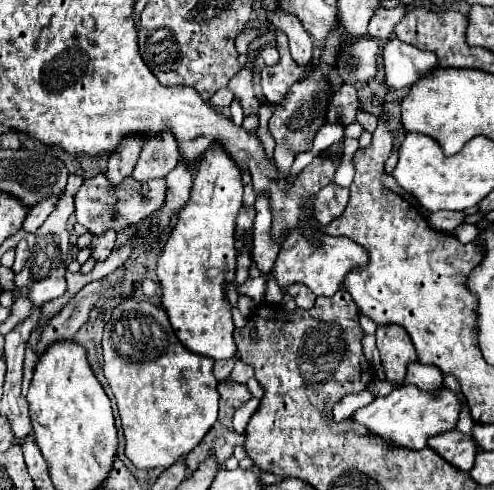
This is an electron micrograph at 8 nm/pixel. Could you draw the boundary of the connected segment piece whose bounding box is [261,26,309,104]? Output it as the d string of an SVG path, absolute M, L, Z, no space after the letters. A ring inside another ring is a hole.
M271 26L269 28L273 34L275 34L275 42L277 42L277 50L281 54L281 60L277 66L265 66L263 72L261 72L261 88L263 88L263 94L269 102L273 104L279 104L285 94L289 92L289 88L309 70L309 68L301 68L293 62L291 54L289 54L289 46L287 46L287 36Z

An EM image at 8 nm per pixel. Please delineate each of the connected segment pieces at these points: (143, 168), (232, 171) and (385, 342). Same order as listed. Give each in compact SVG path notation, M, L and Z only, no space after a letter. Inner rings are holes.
M165 132L151 140L145 140L139 162L133 170L133 180L145 182L153 178L165 178L177 166L177 140Z
M211 146L197 164L191 200L181 210L177 226L157 262L161 306L169 316L175 336L187 350L213 360L227 360L237 352L227 286L235 282L235 218L241 210L241 196L243 182L239 168L221 146Z
M379 326L377 348L381 352L385 380L401 386L405 382L407 364L417 362L417 354L413 342L409 340L409 334L401 326Z

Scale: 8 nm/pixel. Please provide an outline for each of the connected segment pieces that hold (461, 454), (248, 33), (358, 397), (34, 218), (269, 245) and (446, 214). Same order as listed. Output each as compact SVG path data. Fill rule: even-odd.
M457 430L451 432L443 432L437 434L433 438L429 438L429 448L433 448L437 454L443 456L443 460L447 460L451 466L469 472L473 468L473 460L477 454L477 444L471 436L461 434Z
M243 30L237 40L235 40L235 46L239 50L239 54L247 54L247 46L257 38L257 32L255 30Z
M369 390L359 392L359 394L349 394L349 396L345 396L343 400L339 400L339 402L333 406L333 420L337 420L337 422L347 420L357 408L371 404L373 398L375 398L375 396L373 396Z
M51 198L51 200L45 200L45 202L39 204L39 206L35 206L35 208L27 214L27 218L25 218L25 222L23 222L23 230L29 232L29 234L33 234L33 232L47 220L47 216L53 212L53 208L55 208L53 198Z
M259 196L255 202L255 226L253 226L253 262L261 270L261 274L269 274L273 268L273 262L279 254L279 244L271 240L271 208L269 200Z
M441 210L441 212L429 212L427 222L441 230L441 232L453 232L457 226L461 226L465 222L465 212L449 212L449 210Z

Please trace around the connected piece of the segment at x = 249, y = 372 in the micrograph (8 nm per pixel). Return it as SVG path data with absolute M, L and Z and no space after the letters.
M237 360L235 368L231 372L231 380L239 382L239 384L247 384L249 378L253 378L253 368L249 364L245 364L243 360Z

